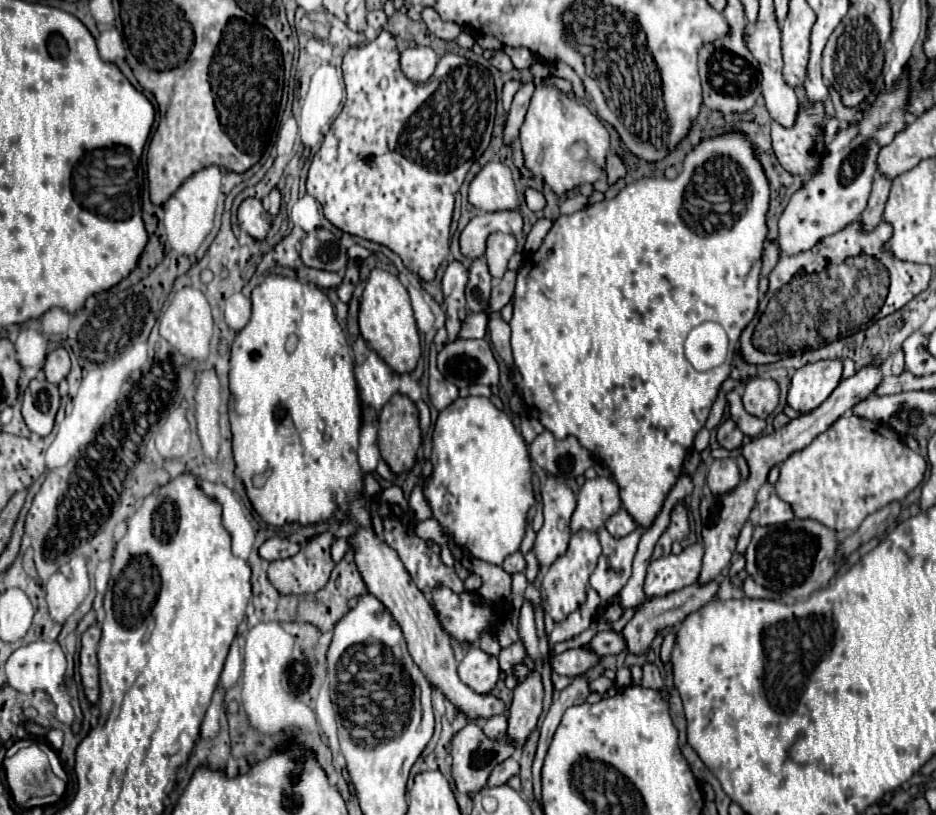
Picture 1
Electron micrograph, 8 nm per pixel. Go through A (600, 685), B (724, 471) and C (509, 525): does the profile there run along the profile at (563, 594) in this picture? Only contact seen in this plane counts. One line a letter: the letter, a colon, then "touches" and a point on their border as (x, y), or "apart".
A: apart
B: apart
C: apart

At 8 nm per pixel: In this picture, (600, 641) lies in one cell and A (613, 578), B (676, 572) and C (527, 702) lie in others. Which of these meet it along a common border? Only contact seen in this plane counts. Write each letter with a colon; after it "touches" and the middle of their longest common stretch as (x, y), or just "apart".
A: apart
B: apart
C: apart

